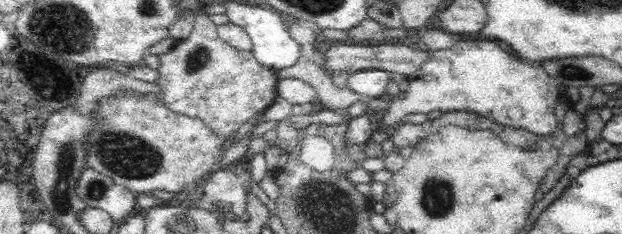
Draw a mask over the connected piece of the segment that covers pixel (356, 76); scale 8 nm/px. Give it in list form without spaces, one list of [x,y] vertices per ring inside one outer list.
[[[363,69],[352,73],[346,85],[362,98],[385,98],[385,87],[389,85],[389,72],[382,69]]]

